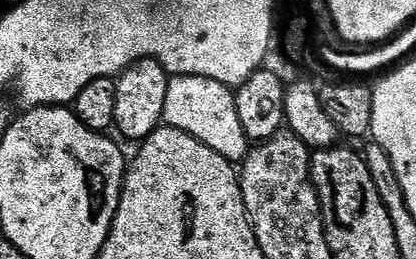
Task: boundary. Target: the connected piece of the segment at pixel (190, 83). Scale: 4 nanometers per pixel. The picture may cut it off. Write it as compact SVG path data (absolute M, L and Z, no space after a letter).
M174 75L170 77L167 88L164 125L187 132L229 162L239 164L248 154L249 140L245 137L244 128L239 120L234 95L230 87L212 82L210 78Z

